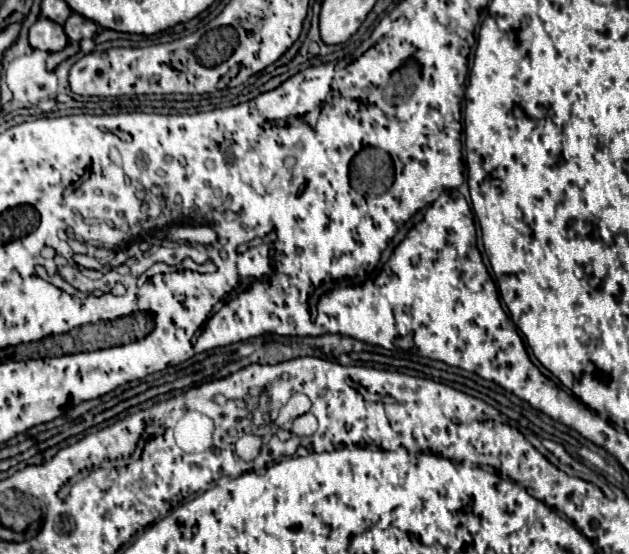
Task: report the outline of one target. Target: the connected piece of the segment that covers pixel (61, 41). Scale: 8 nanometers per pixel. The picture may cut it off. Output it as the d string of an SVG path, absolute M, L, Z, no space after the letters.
M40 16L34 22L28 36L30 36L30 46L44 52L58 52L68 44L68 38L64 36L64 28L44 16Z

